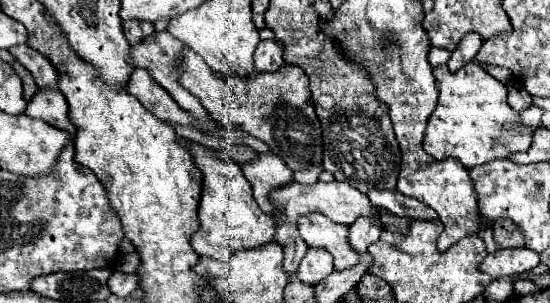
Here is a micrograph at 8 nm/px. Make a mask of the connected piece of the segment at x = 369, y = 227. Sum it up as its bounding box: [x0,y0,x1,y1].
[349,216,383,254]

